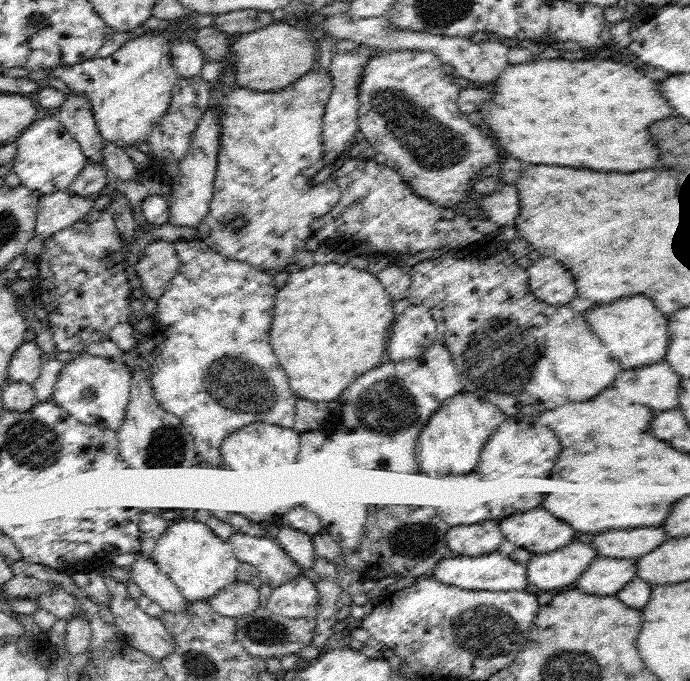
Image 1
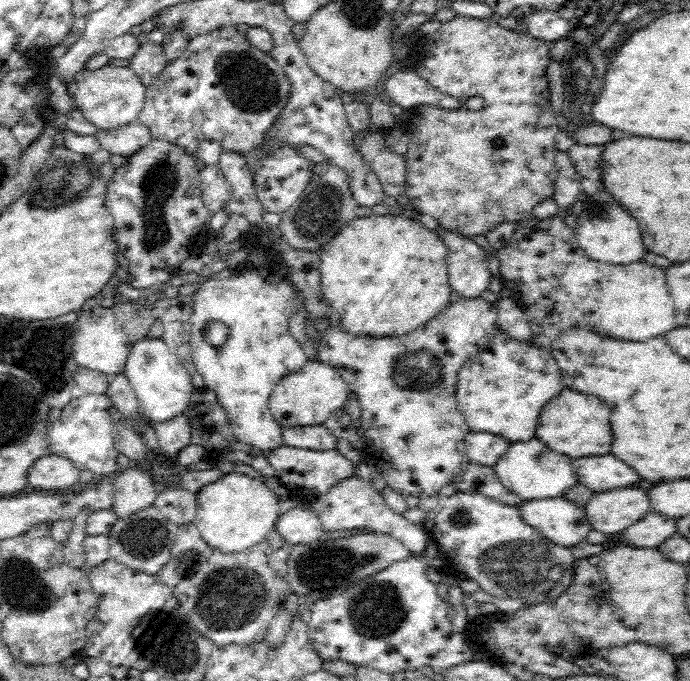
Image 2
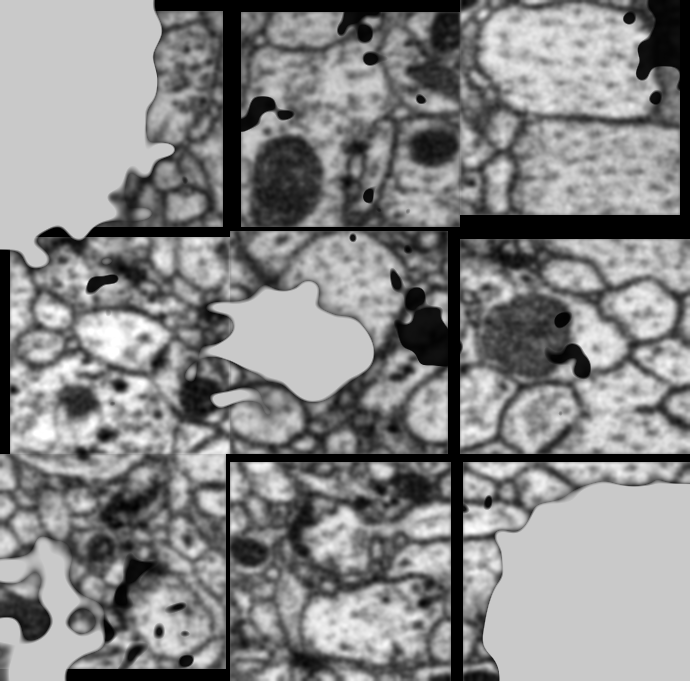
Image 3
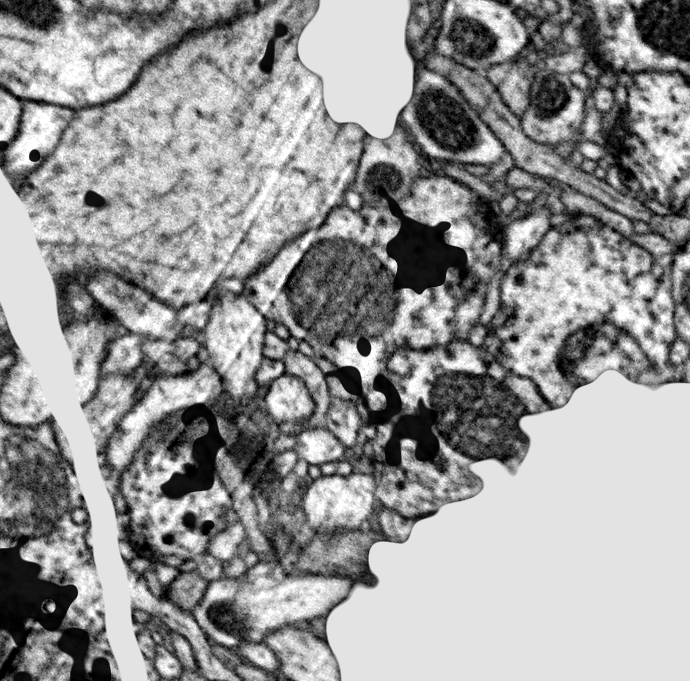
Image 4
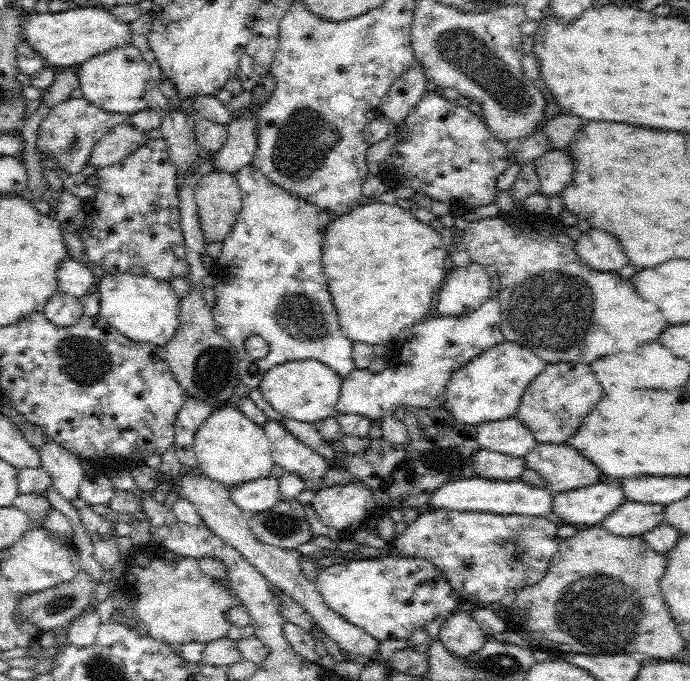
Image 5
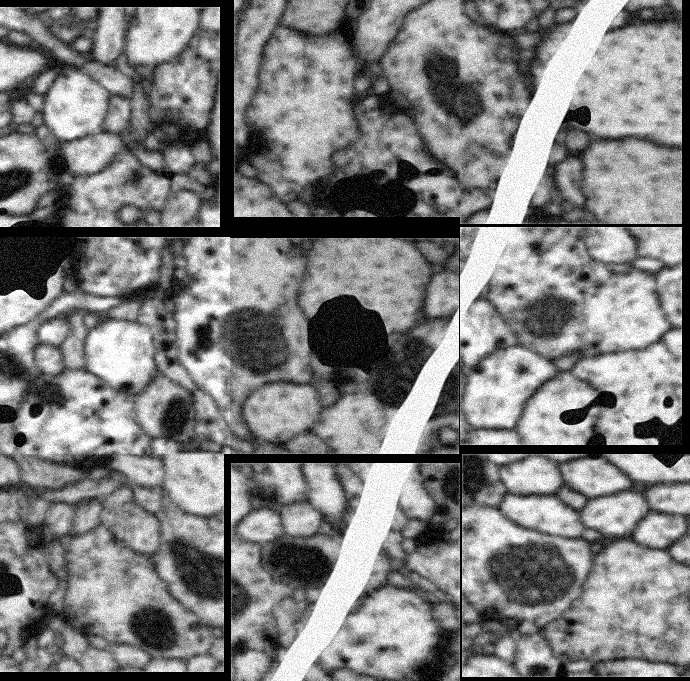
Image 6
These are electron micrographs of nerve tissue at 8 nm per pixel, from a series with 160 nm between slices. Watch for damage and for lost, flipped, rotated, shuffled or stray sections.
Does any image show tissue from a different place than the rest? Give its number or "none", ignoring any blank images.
4

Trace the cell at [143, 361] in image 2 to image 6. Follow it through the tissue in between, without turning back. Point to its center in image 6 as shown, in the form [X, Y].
[121, 353]

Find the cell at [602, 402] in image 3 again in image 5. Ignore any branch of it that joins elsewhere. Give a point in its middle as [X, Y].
[658, 369]

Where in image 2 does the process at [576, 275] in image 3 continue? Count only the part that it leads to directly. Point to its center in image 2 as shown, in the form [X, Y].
[605, 232]

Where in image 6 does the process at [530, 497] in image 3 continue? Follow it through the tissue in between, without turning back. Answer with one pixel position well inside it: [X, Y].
[595, 477]

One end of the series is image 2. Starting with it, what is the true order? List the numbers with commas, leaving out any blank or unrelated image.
2, 6, 1, 5, 3

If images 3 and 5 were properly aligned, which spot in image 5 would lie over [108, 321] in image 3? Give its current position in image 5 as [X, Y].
[118, 281]

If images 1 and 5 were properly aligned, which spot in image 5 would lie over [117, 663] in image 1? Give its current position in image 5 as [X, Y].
[147, 559]

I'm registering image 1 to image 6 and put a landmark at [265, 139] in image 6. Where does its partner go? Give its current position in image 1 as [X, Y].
[235, 209]

